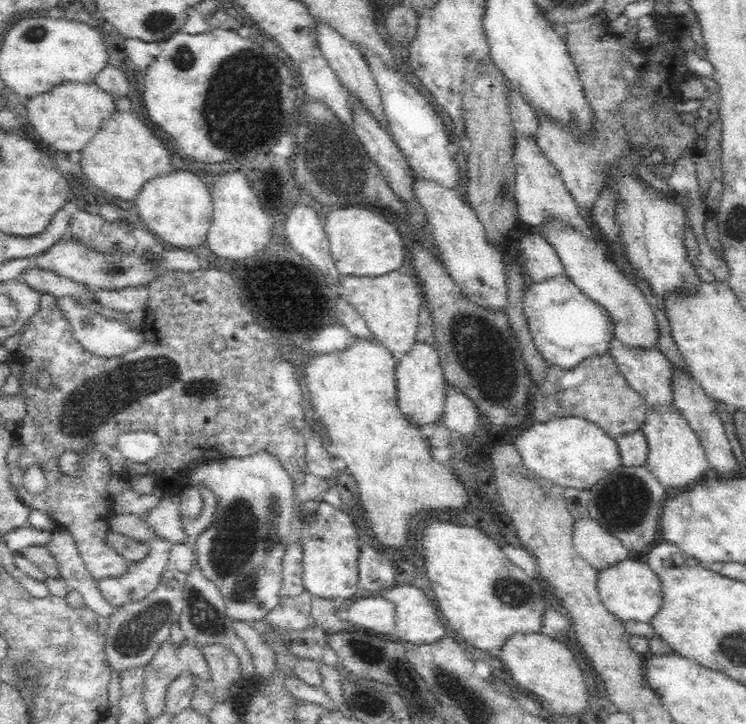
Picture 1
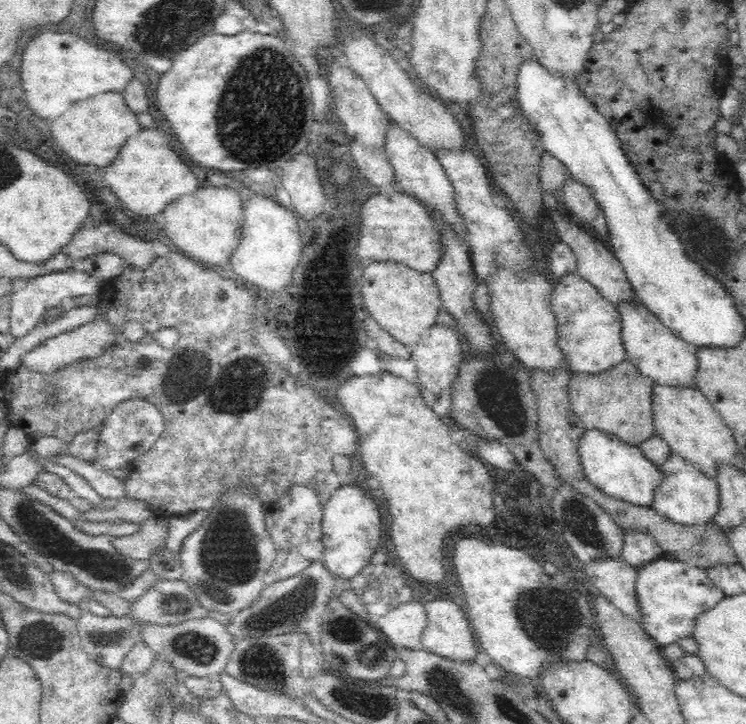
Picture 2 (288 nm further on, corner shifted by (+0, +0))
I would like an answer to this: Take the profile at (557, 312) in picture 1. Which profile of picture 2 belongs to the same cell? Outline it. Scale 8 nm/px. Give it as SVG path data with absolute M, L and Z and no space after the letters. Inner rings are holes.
M576 272L558 276L558 282L550 286L546 304L556 324L556 348L558 352L562 352L562 360L572 374L600 374L602 370L612 368L620 360L626 360L620 336L620 312L616 310L616 304L602 296L602 292L588 280L584 280Z

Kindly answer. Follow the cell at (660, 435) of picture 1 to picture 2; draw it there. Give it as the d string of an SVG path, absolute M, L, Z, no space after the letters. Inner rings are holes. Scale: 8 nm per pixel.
M676 452L668 454L668 458L658 466L658 472L662 480L654 488L654 496L650 502L652 508L678 524L706 524L714 520L718 512L718 486L712 476L708 476L704 470L696 468Z

